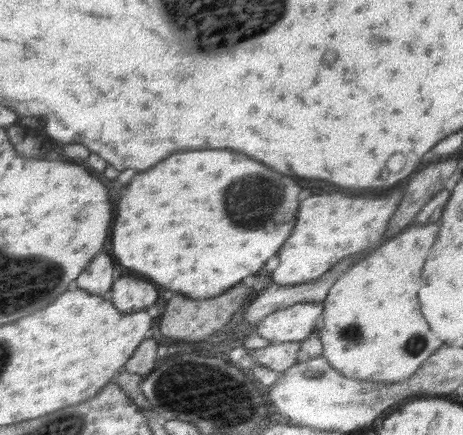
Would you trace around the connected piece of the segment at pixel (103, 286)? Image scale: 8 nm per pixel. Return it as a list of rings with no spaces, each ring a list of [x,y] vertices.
[[[99,254],[99,258],[95,258],[95,262],[91,262],[91,270],[87,270],[87,274],[83,274],[83,278],[76,280],[75,288],[103,296],[111,290],[112,284],[116,280],[114,273],[113,260],[107,254]]]

